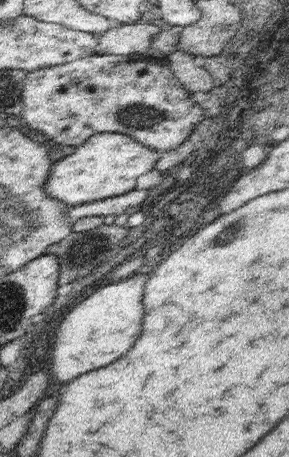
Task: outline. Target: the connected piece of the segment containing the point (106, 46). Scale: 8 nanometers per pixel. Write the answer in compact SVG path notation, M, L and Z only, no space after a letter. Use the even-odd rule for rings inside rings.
M148 23L123 24L120 28L110 28L101 35L98 54L132 55L146 54L152 47L154 35L160 35L162 27Z

